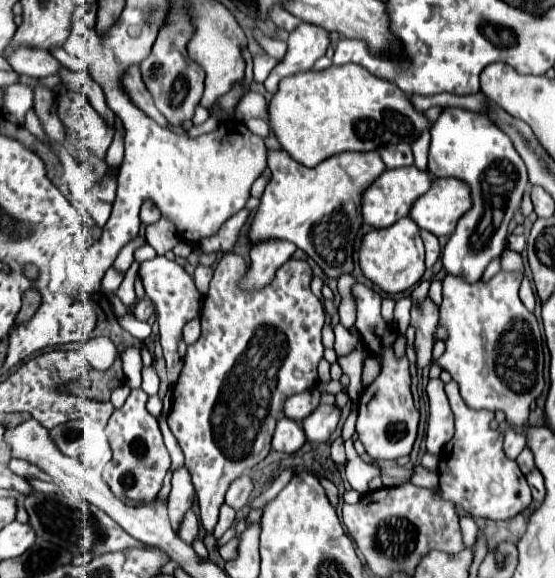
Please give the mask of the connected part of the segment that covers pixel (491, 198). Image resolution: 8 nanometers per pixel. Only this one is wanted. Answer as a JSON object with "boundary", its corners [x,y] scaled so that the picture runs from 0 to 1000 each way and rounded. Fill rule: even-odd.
{"boundary":[[[800,185],[800,196],[778,216],[778,244],[771,268],[771,296],[782,306],[822,306],[850,324],[850,362],[829,375],[800,434],[796,458],[807,476],[825,476],[843,490],[858,490],[879,455],[901,445],[912,424],[915,386],[933,362],[951,303],[944,279],[930,265],[919,237],[865,196]]]}

